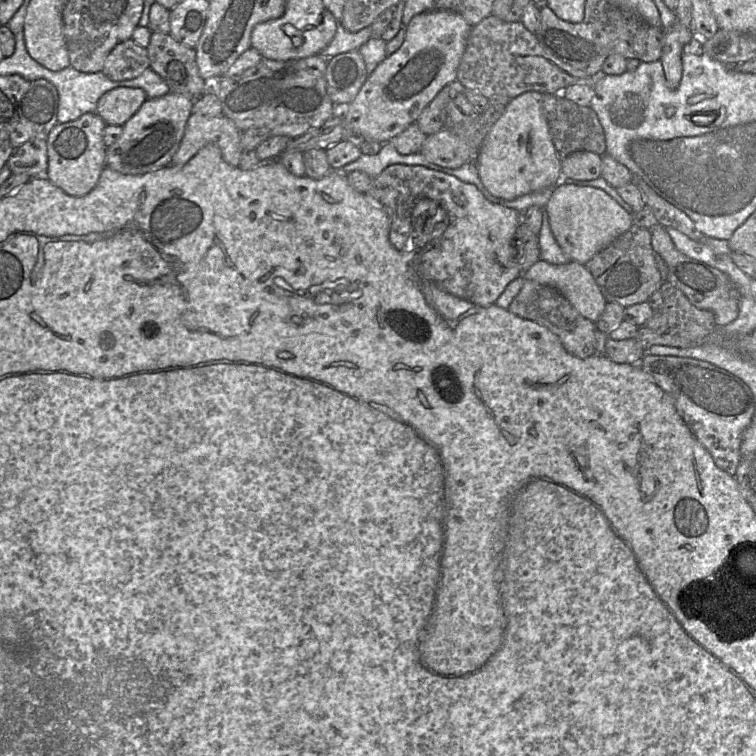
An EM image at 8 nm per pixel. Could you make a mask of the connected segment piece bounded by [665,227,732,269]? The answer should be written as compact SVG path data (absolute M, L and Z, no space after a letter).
M665 227L665 229L681 253L697 261L710 263L714 268L718 269L718 264L720 264L719 254L729 253L731 256L732 251L728 240L704 235L702 240L697 242L672 227Z

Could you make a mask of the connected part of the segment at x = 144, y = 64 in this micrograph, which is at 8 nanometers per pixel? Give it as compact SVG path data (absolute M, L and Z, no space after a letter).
M127 39L111 50L101 71L112 81L123 81L140 76L149 66L146 48Z

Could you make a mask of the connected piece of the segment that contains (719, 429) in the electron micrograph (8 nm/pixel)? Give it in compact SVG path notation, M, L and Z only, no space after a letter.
M646 353L637 365L674 399L679 416L710 453L717 467L735 475L743 435L755 413L755 400L749 386L729 371L694 358Z

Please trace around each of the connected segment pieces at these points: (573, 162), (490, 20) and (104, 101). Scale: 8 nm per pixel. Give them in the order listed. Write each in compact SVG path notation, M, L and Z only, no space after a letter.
M577 151L561 161L564 179L586 181L601 176L601 156L589 151Z
M490 15L471 26L456 81L465 89L478 91L487 99L493 96L514 99L529 91L556 96L573 84L594 87L602 74L590 76L562 62L544 48L522 22L506 22Z
M116 87L98 100L96 113L106 125L123 126L147 99L141 88Z

